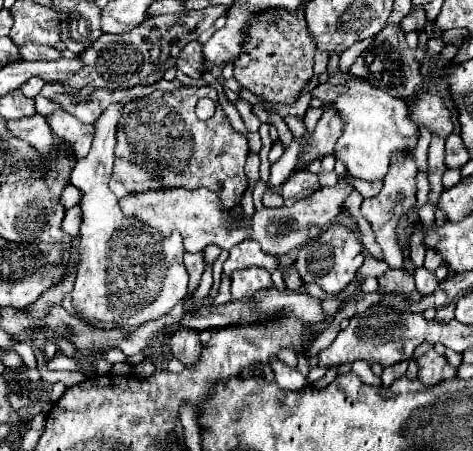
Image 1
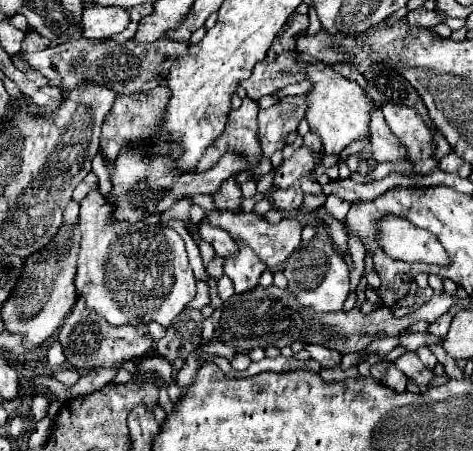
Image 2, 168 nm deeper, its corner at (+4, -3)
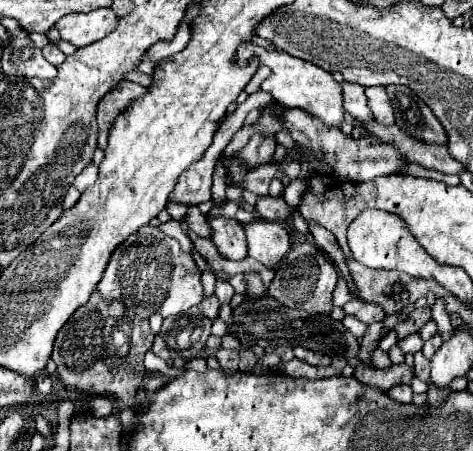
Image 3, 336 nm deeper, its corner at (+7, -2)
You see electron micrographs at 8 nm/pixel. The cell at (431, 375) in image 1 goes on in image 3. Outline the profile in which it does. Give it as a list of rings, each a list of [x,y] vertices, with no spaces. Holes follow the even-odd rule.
[[[358,363],[354,369],[354,377],[370,387],[376,387],[380,391],[388,391],[390,387],[398,385],[398,383],[410,383],[414,377],[414,371],[402,363],[402,365],[392,365],[388,369],[372,369],[364,363]]]

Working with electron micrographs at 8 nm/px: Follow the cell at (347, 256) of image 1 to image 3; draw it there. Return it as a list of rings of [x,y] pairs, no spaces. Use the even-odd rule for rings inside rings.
[[[314,243],[294,245],[280,261],[276,275],[268,287],[268,295],[284,307],[304,309],[312,315],[328,315],[332,311],[332,291],[336,287],[338,273],[328,257]]]

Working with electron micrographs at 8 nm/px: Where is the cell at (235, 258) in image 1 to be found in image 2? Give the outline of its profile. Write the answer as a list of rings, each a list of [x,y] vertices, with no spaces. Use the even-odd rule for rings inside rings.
[[[201,222],[201,238],[205,242],[209,242],[215,248],[217,256],[223,258],[223,260],[227,260],[227,258],[231,258],[239,252],[237,244],[231,240],[231,236],[227,232],[223,232],[221,228],[215,228],[207,222]]]

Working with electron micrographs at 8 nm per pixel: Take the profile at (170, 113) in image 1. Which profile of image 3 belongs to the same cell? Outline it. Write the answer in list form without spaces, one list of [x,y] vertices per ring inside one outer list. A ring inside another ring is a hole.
[[[122,79],[112,91],[108,91],[96,109],[96,119],[98,119],[98,147],[106,147],[106,139],[108,139],[108,127],[112,125],[112,119],[116,119],[116,115],[120,115],[120,111],[124,111],[124,107],[144,95],[146,87],[132,83],[128,79]]]

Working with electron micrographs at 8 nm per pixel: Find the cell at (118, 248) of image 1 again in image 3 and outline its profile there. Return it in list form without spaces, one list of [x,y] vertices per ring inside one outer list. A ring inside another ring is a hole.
[[[144,225],[136,235],[130,235],[128,247],[118,247],[112,253],[112,259],[98,283],[98,291],[106,297],[106,303],[122,301],[128,309],[136,311],[148,319],[154,313],[162,317],[174,317],[190,307],[196,307],[202,293],[202,271],[194,263],[190,253],[180,249],[180,243],[172,237],[166,237],[158,227]]]

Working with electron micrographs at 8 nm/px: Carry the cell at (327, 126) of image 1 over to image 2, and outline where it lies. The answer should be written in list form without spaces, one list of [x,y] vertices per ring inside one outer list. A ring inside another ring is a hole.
[[[297,148],[295,154],[285,160],[279,168],[277,168],[277,176],[275,176],[275,182],[273,186],[277,188],[287,188],[291,186],[295,180],[303,178],[303,176],[309,176],[311,172],[315,170],[315,154],[311,148]]]

